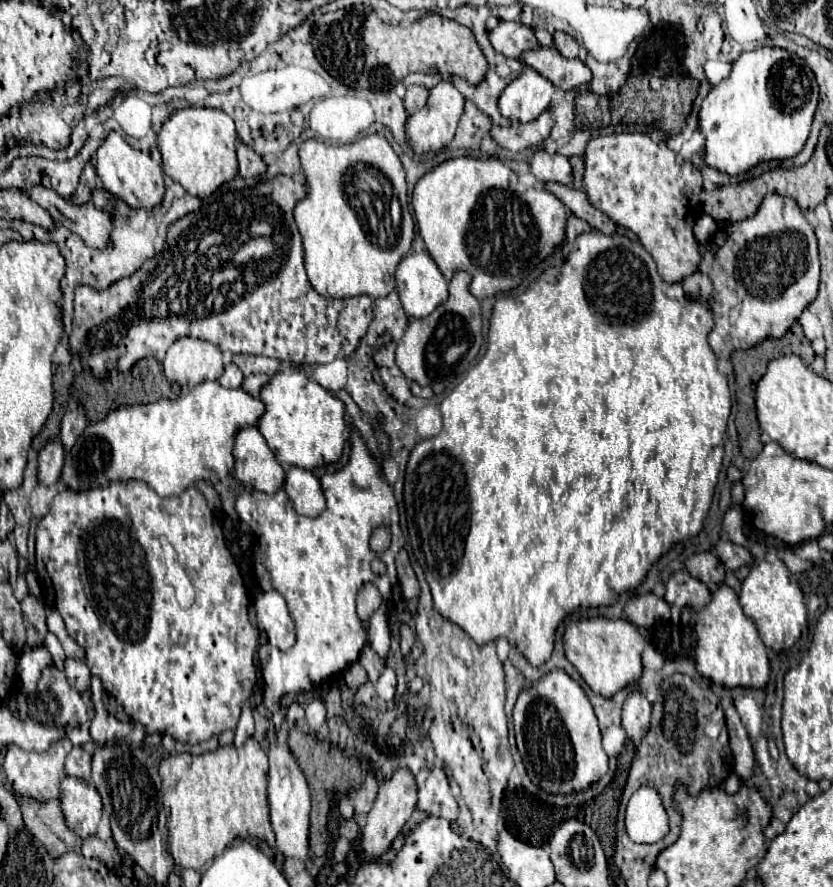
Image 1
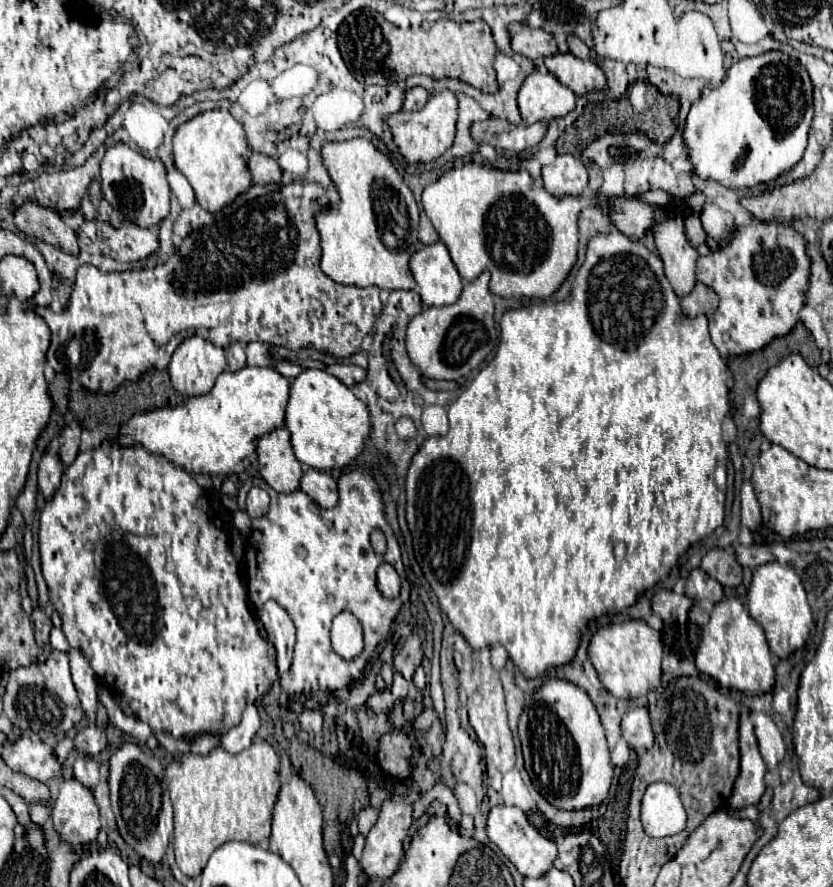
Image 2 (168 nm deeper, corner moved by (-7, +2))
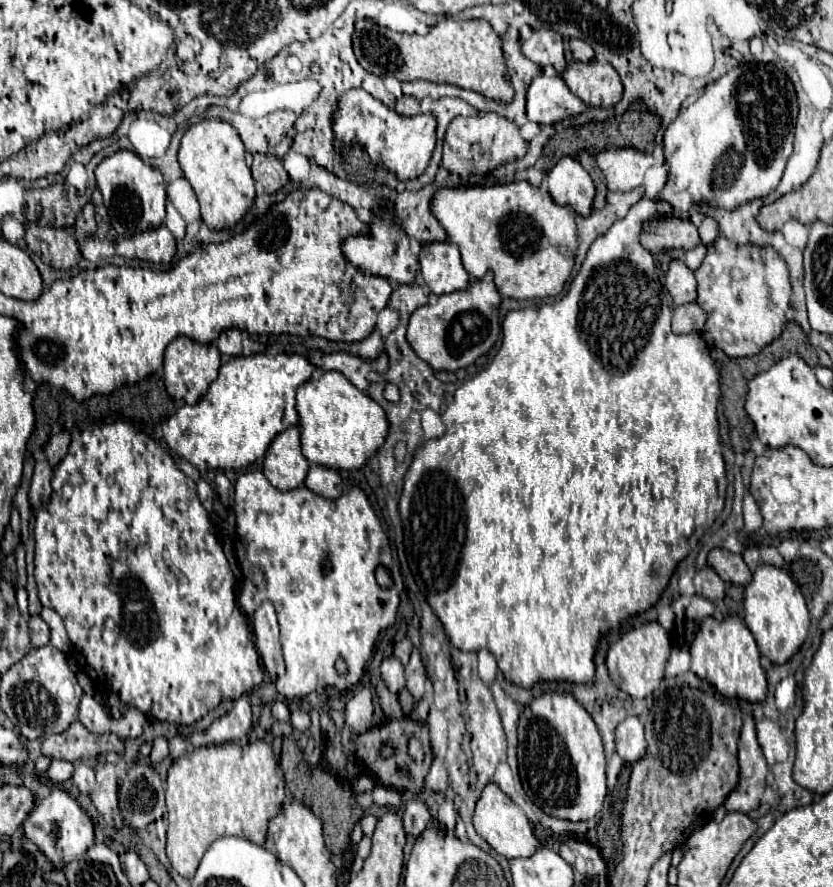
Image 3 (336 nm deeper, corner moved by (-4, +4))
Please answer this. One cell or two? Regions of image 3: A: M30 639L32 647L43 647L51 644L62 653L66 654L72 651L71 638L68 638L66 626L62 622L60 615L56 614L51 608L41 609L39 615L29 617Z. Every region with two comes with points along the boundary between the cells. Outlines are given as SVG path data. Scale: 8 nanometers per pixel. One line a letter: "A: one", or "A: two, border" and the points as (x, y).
A: two, border (40, 614), (49, 627), (49, 643)

